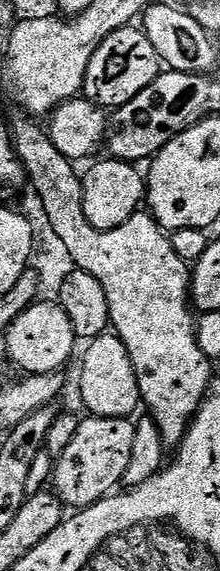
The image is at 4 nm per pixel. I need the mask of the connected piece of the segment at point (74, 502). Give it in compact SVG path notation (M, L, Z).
M88 416L81 421L78 432L74 432L74 440L70 440L66 452L54 462L54 493L65 507L92 506L109 497L123 483L126 464L130 464L130 451L134 449L135 431L136 422L132 418Z

